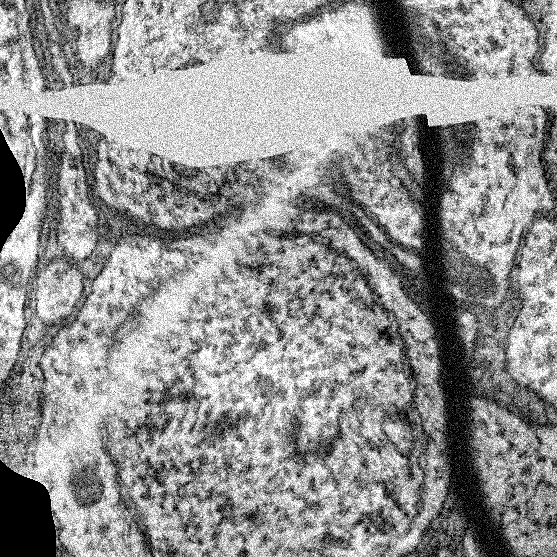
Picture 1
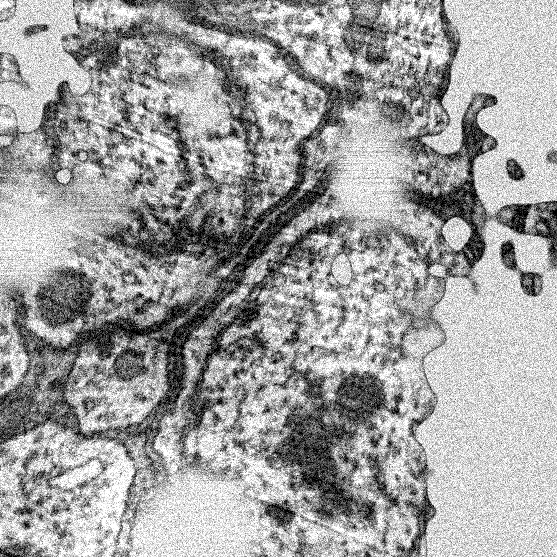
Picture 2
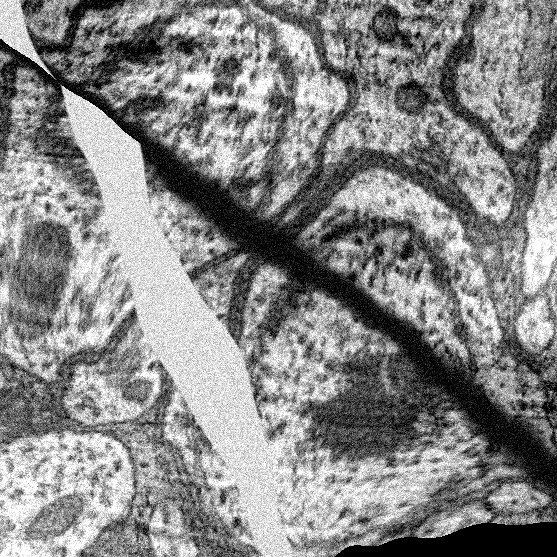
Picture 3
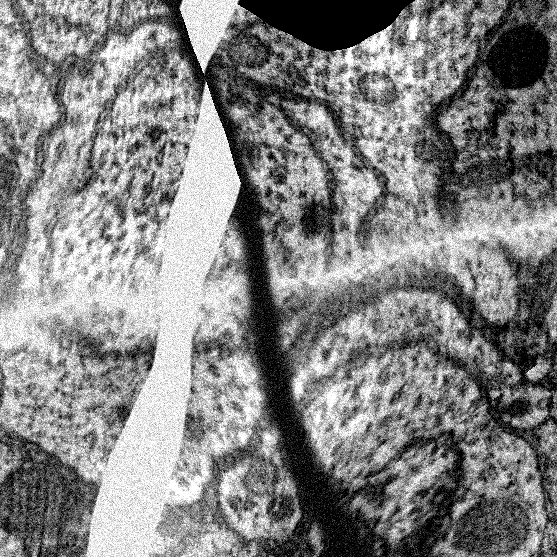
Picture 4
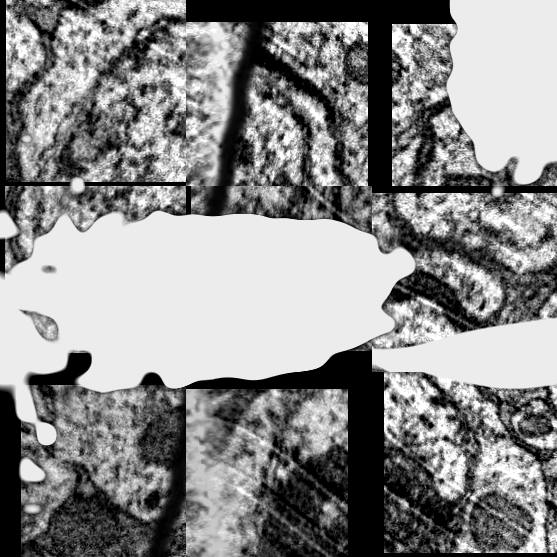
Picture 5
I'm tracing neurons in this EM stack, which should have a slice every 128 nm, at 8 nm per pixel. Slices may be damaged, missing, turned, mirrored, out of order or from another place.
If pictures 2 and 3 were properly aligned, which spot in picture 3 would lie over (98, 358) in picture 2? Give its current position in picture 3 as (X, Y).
(79, 361)

